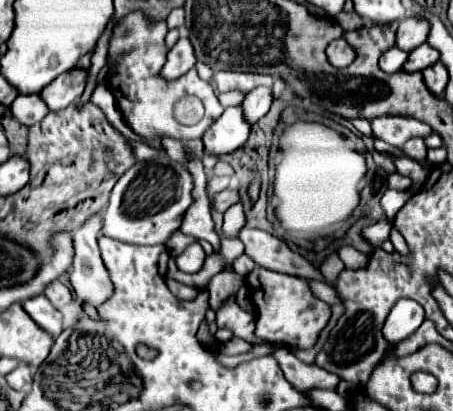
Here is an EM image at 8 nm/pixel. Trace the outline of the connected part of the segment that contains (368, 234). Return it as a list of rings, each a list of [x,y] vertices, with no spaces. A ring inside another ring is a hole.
[[[381,219],[369,227],[363,229],[363,237],[371,243],[371,247],[379,247],[385,239],[389,239],[389,229],[391,229],[391,221],[387,219]]]

